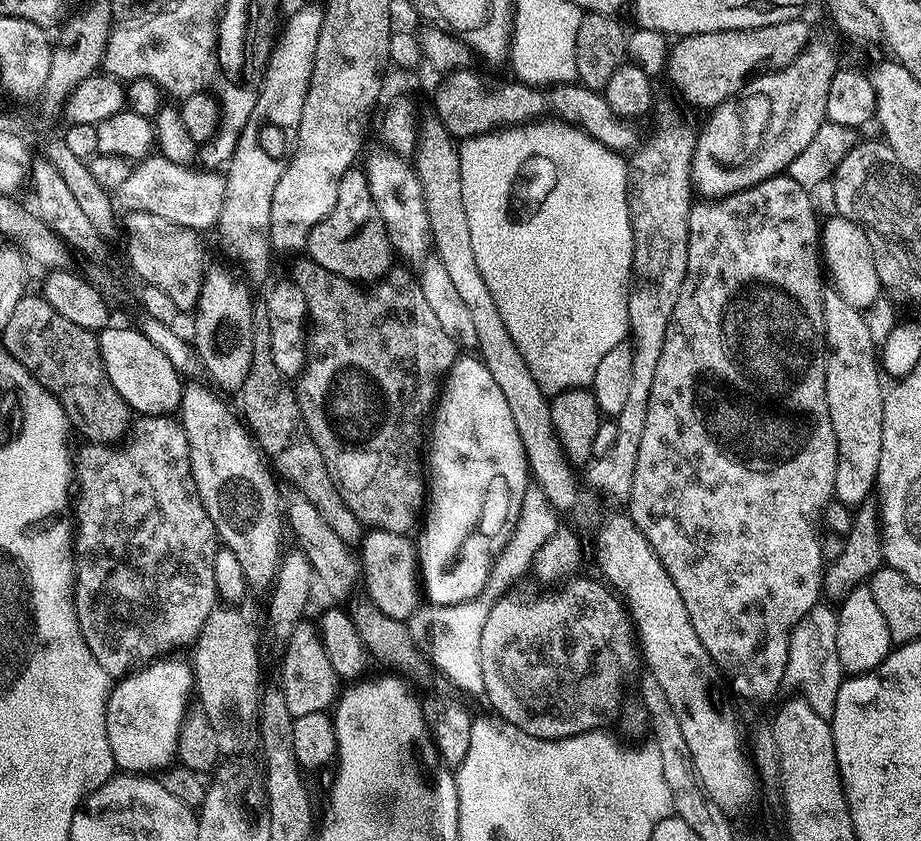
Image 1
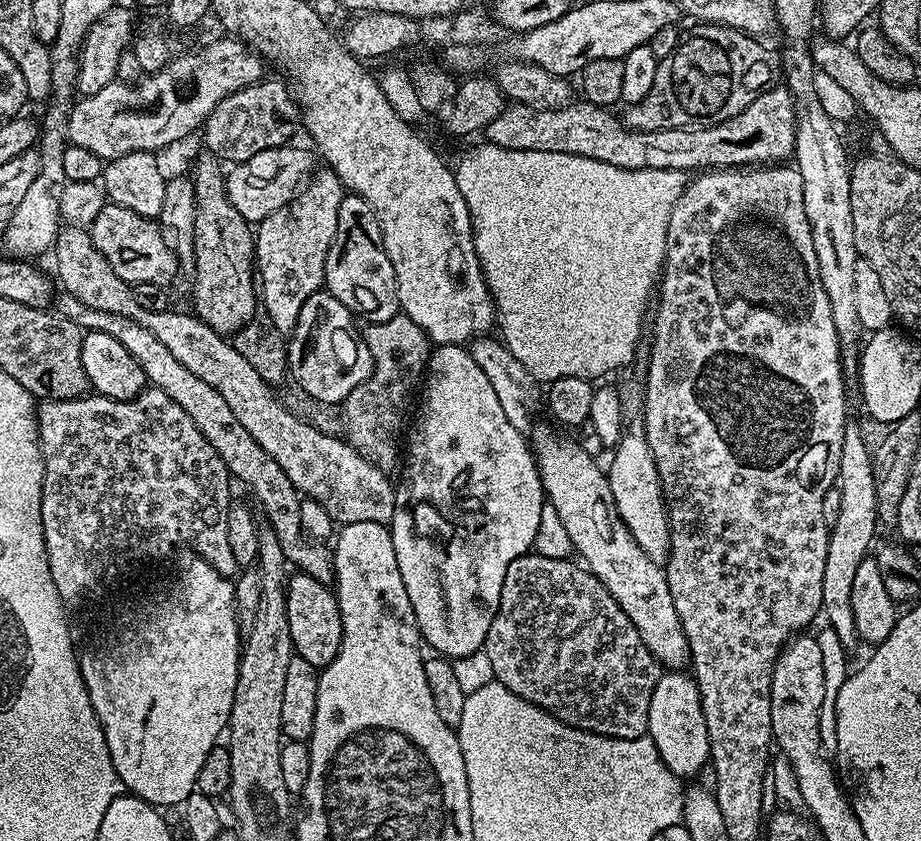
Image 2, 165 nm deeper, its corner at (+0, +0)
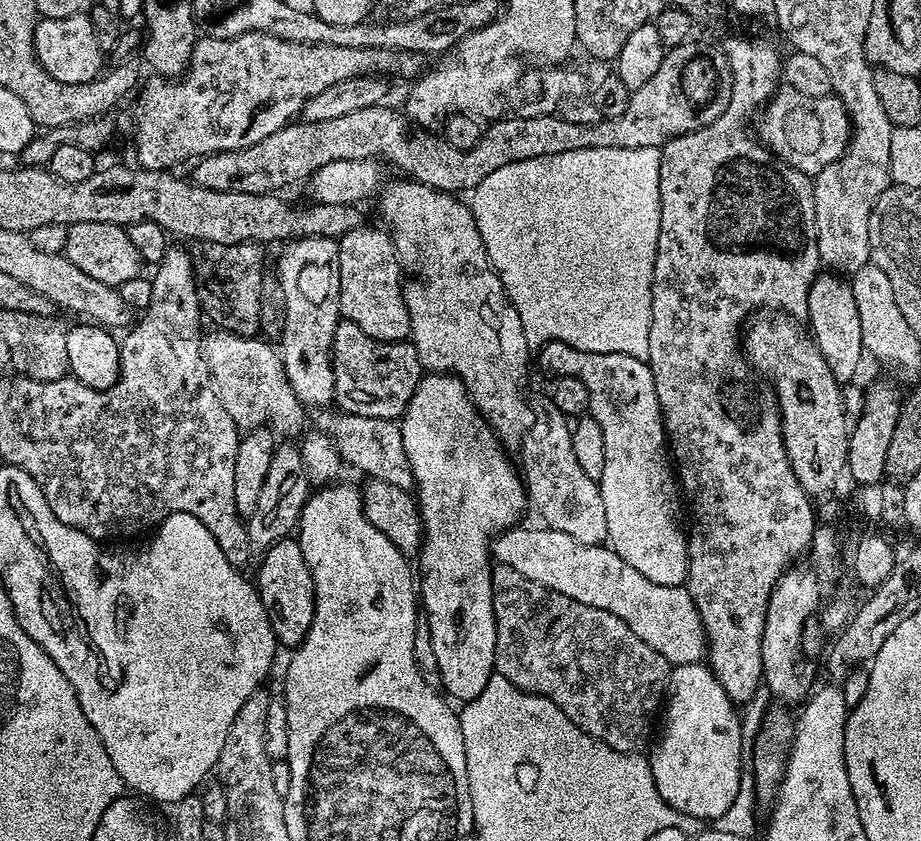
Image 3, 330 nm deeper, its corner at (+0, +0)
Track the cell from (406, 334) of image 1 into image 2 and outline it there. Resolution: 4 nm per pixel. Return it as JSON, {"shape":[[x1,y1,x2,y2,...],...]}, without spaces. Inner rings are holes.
{"shape":[[403,314,390,318,390,322,365,323,362,335,372,351,372,376,339,405,340,420,344,423,342,436,362,458,374,466,392,470,402,456,402,437,406,432,404,415,408,412,412,391,425,375,430,341,422,326]]}

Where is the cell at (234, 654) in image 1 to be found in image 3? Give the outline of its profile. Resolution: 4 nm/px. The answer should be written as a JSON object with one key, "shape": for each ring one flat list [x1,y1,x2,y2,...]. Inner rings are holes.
{"shape":[[292,442,280,443,273,447,270,470,266,473,266,482,262,482,258,502,254,505,254,514,246,517,248,545,256,554,263,554,267,548,274,546,274,542,287,540,297,531,300,512,310,495,310,481,300,457,299,447]]}

